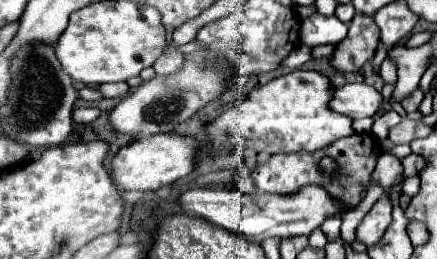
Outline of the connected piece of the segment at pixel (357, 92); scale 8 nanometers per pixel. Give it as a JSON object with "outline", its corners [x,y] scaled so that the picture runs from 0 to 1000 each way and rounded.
{"outline":[[[805,320],[778,344],[764,344],[764,375],[755,390],[755,421],[792,436],[796,452],[828,459],[851,452],[874,398],[870,351],[838,320]]]}

